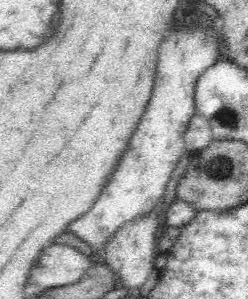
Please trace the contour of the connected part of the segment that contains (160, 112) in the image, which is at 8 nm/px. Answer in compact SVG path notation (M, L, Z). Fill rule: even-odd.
M172 26L163 43L159 46L158 62L156 65L156 75L150 100L143 112L142 118L137 124L137 129L129 141L127 151L123 153L115 173L103 187L99 199L95 201L91 213L69 224L68 231L71 235L85 242L90 248L94 261L101 261L104 245L125 225L135 219L145 219L151 211L156 211L162 207L162 201L168 182L172 174L187 151L184 141L184 134L187 130L189 119L195 114L194 89L198 77L217 62L217 34L213 28L199 28L199 26L181 27Z

